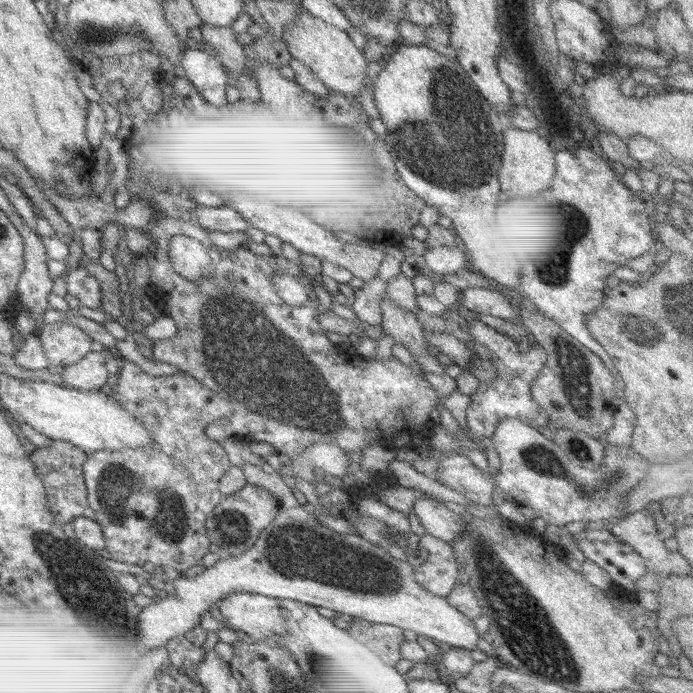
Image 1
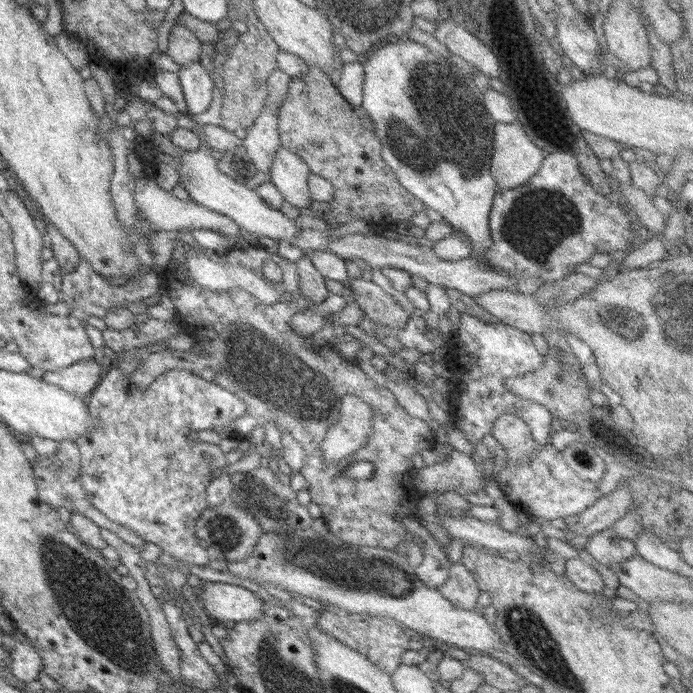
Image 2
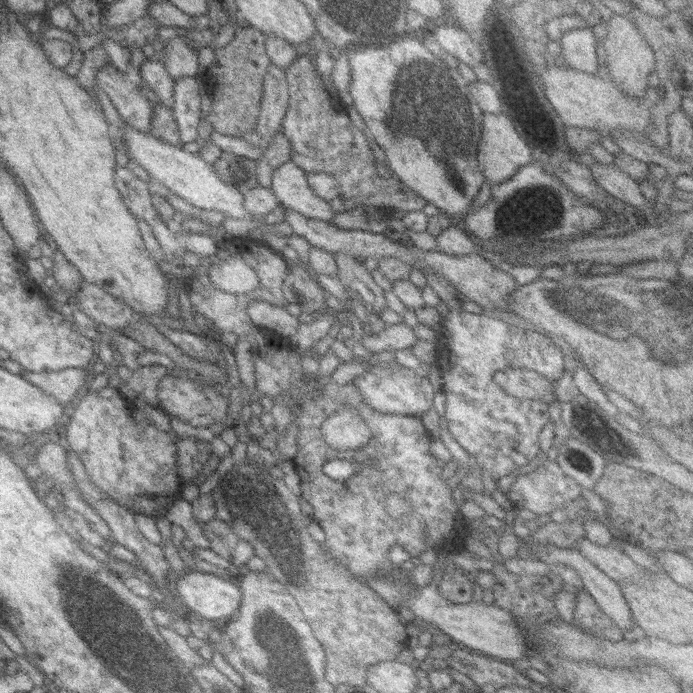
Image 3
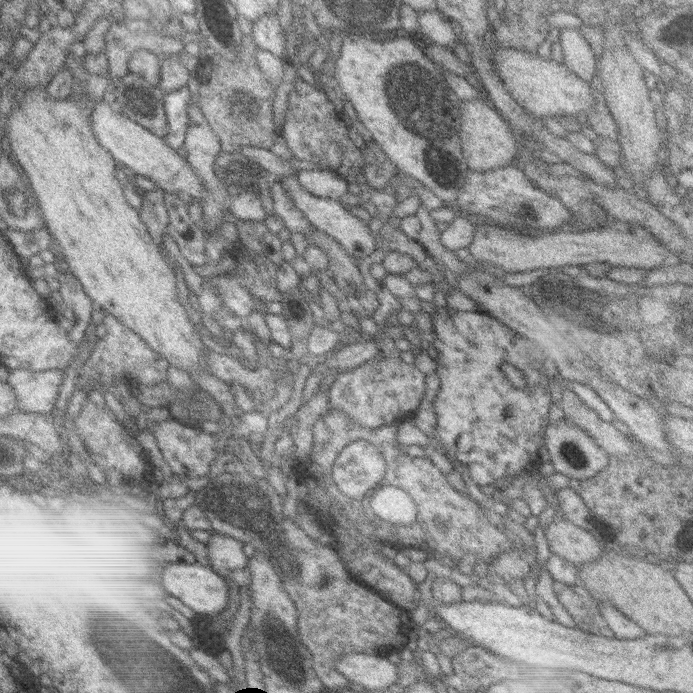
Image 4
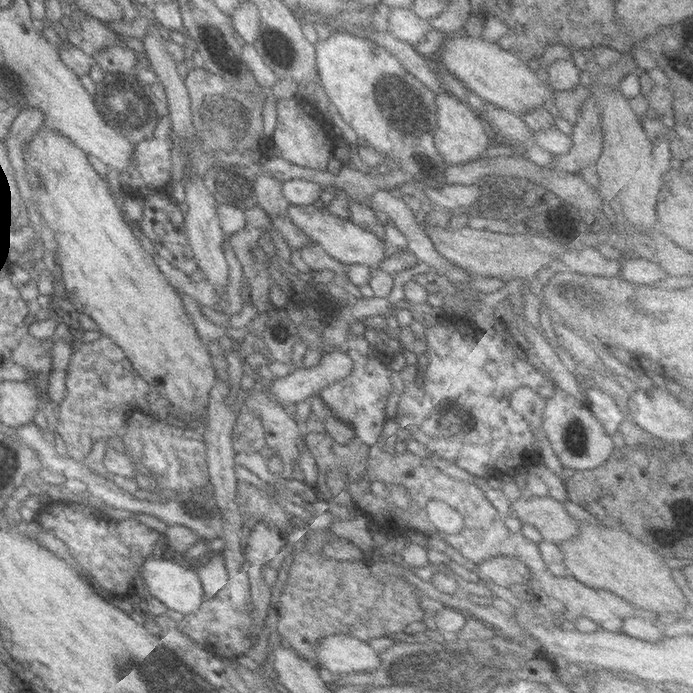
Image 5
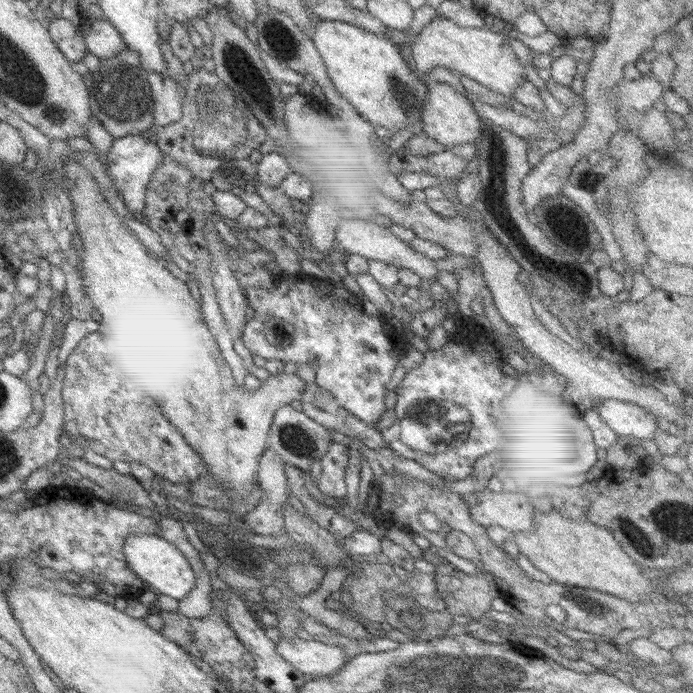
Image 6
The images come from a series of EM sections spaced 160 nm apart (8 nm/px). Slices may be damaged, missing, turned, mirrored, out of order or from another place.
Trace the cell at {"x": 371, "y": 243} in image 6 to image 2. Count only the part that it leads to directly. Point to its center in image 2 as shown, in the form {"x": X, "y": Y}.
{"x": 288, "y": 174}

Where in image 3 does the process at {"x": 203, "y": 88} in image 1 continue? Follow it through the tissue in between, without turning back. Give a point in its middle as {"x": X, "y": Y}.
{"x": 186, "y": 110}

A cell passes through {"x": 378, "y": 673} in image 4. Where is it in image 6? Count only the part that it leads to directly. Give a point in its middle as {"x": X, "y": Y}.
{"x": 310, "y": 657}

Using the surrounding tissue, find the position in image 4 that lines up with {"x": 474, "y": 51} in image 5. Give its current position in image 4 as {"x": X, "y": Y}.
{"x": 482, "y": 44}

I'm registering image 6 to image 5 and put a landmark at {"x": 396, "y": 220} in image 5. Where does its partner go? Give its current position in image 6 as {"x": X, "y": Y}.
{"x": 404, "y": 213}

